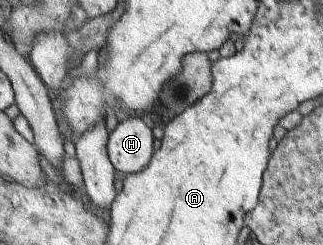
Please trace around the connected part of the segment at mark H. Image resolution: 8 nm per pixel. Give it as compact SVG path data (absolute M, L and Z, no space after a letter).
M141 117L119 120L108 139L108 154L116 169L125 175L143 171L156 154L153 128Z

